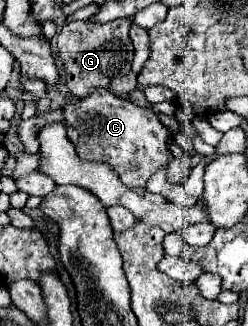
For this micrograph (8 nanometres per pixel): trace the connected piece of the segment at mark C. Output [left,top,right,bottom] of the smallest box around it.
[63,89,171,187]

